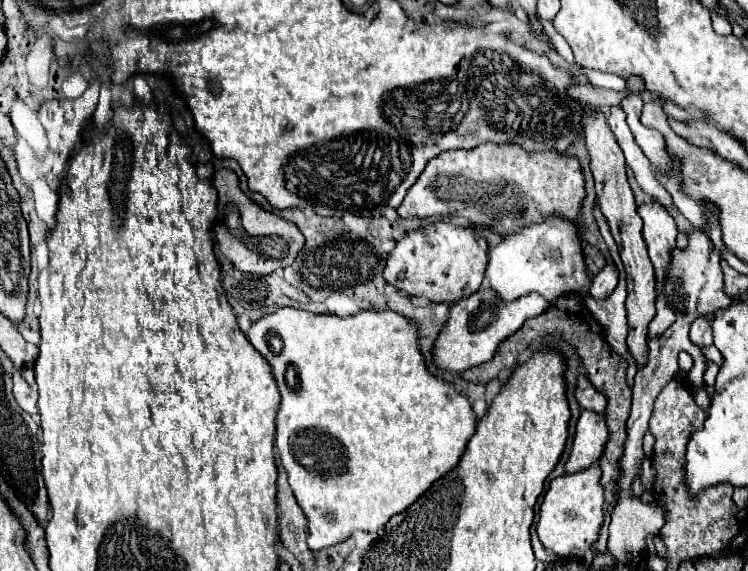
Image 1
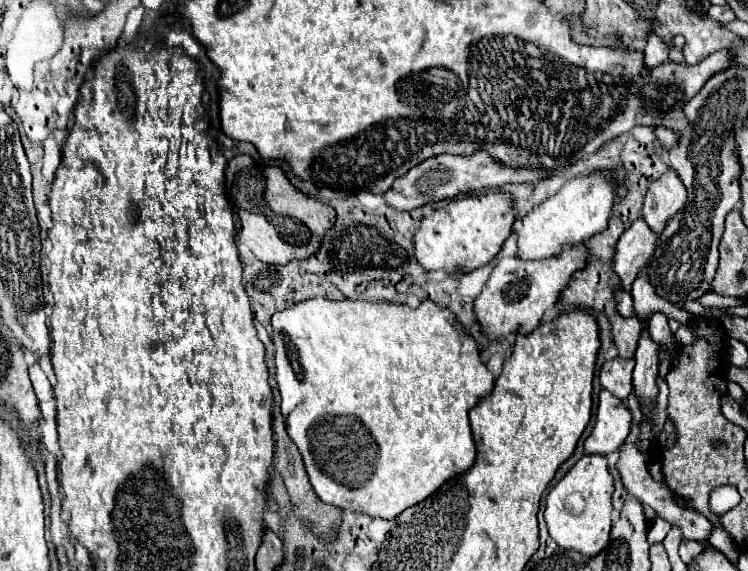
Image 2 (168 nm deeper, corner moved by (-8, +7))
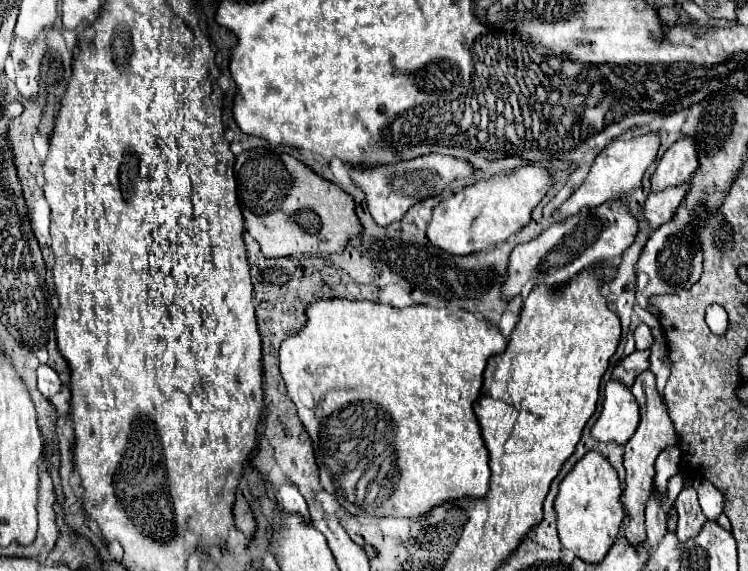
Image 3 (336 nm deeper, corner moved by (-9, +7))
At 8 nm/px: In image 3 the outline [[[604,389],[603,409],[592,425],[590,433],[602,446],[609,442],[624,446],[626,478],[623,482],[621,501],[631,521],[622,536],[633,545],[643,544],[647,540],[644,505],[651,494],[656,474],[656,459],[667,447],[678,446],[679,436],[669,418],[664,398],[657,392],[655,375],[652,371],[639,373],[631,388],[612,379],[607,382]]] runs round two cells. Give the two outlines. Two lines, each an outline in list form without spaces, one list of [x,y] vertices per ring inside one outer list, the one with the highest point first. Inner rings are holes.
[[[647,370],[639,373],[634,379],[631,391],[640,407],[640,420],[637,430],[631,439],[624,445],[624,466],[626,478],[623,482],[623,493],[621,501],[625,508],[626,515],[631,519],[629,526],[625,528],[622,536],[631,544],[643,544],[647,540],[645,529],[645,506],[651,494],[652,482],[656,474],[655,463],[661,451],[667,447],[678,446],[679,436],[672,424],[662,395],[657,392],[655,375]]]
[[[618,380],[605,385],[601,414],[591,427],[591,436],[602,446],[614,442],[624,446],[631,439],[640,420],[640,407],[630,387]]]

